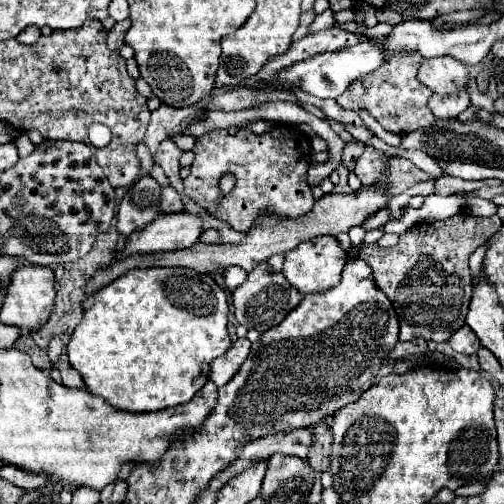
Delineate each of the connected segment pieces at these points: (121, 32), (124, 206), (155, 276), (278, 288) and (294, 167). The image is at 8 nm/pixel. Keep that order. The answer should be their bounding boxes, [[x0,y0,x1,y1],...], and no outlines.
[[107,20,131,50],[117,176,161,238],[67,268,231,412],[233,262,301,334],[183,126,315,232]]

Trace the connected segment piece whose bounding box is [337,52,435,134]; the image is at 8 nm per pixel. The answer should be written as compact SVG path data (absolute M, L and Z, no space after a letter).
M417 52L393 56L379 70L349 84L349 88L337 98L337 104L349 110L369 110L379 120L379 124L393 134L409 134L421 128L429 128L435 122L435 116L427 108L427 100L433 96L433 92L417 80L417 68L421 60L421 54Z

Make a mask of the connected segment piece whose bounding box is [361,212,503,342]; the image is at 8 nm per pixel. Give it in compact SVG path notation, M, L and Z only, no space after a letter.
M459 212L447 220L415 224L399 236L393 248L377 248L371 244L363 250L361 258L373 268L375 284L389 296L399 316L399 340L425 338L447 342L449 336L465 324L473 296L469 256L501 226L499 216L477 218L469 212Z

